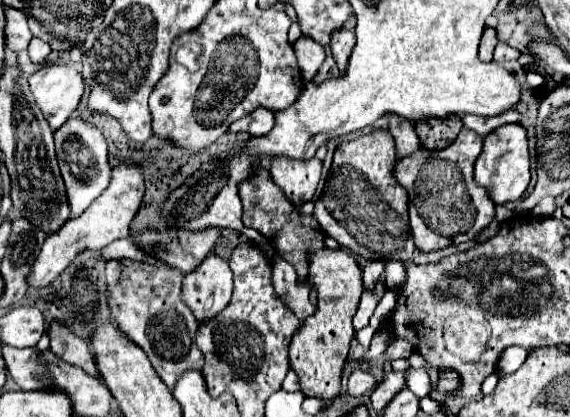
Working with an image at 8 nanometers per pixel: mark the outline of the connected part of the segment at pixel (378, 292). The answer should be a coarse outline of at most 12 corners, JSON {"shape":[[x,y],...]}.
{"shape":[[378,284],[374,292],[364,292],[358,312],[354,316],[354,330],[368,326],[384,286]]}

